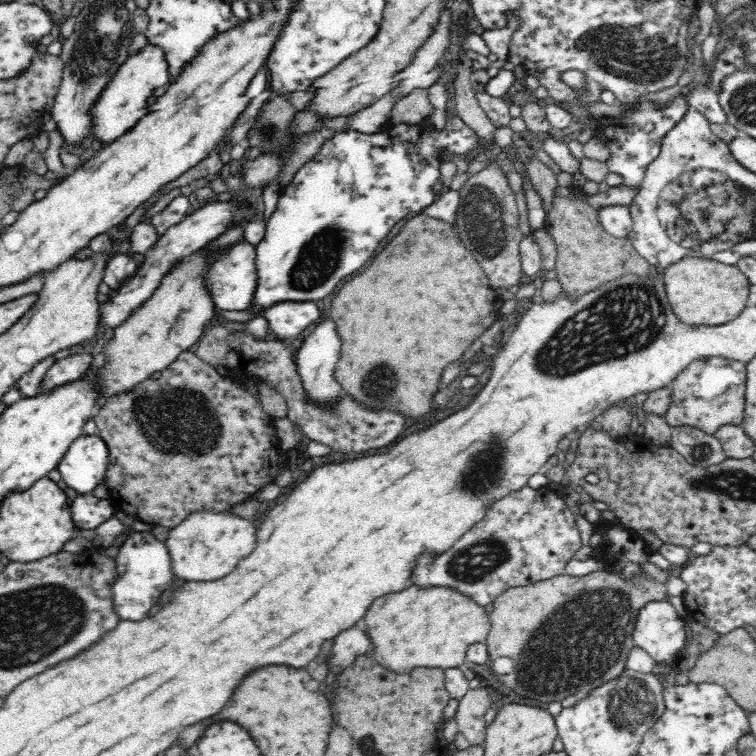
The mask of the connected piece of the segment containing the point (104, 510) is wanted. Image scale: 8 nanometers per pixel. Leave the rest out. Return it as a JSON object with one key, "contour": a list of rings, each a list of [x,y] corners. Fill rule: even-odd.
{"contour":[[[86,494],[78,495],[70,504],[76,530],[94,530],[113,517],[114,508],[108,499]]]}

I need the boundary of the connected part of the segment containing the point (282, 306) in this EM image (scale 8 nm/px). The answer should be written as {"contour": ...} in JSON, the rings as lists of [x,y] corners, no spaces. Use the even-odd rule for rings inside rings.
{"contour":[[[284,301],[268,307],[263,316],[269,322],[270,336],[283,340],[306,330],[306,326],[320,318],[320,310],[316,302]]]}

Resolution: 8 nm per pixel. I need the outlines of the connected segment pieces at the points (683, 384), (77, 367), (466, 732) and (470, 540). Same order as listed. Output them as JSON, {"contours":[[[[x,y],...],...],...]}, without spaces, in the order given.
{"contours":[[[[708,356],[690,362],[671,382],[671,400],[665,420],[672,428],[694,427],[708,435],[728,424],[741,425],[745,420],[747,367],[739,360]]],[[[76,353],[56,361],[46,372],[41,388],[44,392],[84,376],[95,358],[90,353]]],[[[484,687],[470,689],[465,696],[459,701],[455,713],[459,731],[465,736],[470,746],[483,744],[486,736],[487,724],[484,716],[490,708],[492,700],[490,694]]],[[[526,486],[490,506],[490,512],[472,528],[450,550],[440,556],[420,556],[412,570],[408,585],[418,587],[450,587],[470,596],[482,606],[493,602],[502,592],[514,587],[526,586],[553,576],[564,575],[564,567],[582,547],[580,530],[576,518],[566,502],[552,491],[533,490]]]]}

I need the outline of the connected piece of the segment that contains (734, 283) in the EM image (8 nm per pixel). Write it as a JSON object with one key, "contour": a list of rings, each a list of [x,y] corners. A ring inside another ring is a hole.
{"contour":[[[685,256],[659,273],[674,315],[692,326],[721,325],[734,320],[747,307],[750,281],[738,265]]]}

